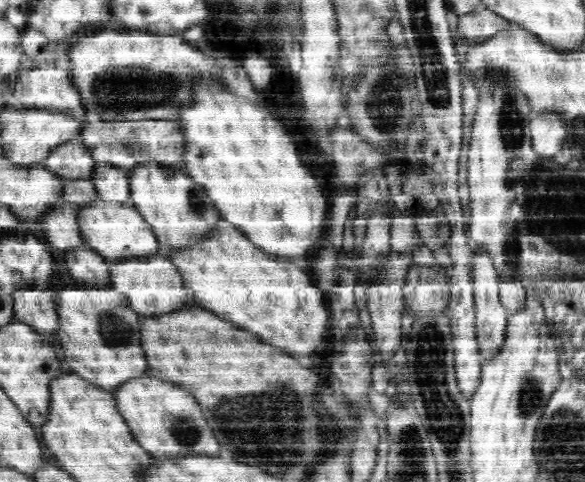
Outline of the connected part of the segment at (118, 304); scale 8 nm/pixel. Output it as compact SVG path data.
M61 288L54 292L57 311L61 319L60 329L55 332L63 348L60 358L63 371L78 374L83 380L105 389L108 393L117 393L123 384L143 376L147 370L145 352L141 350L141 336L139 336L139 318L141 314L130 307L127 297L110 288Z

